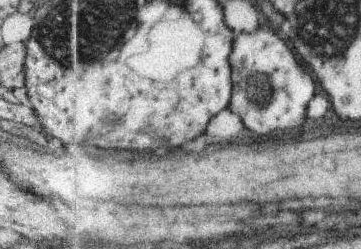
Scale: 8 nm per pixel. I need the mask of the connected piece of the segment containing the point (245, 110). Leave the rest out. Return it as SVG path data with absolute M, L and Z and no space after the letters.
M264 26L252 34L242 33L235 40L236 50L232 54L232 66L234 68L234 84L236 96L233 96L231 109L238 113L244 122L248 124L248 130L254 130L258 134L272 134L278 130L292 130L306 124L308 118L308 106L312 98L318 94L318 84L312 78L312 74L300 64L298 56L292 52L292 48L278 36L270 26Z

